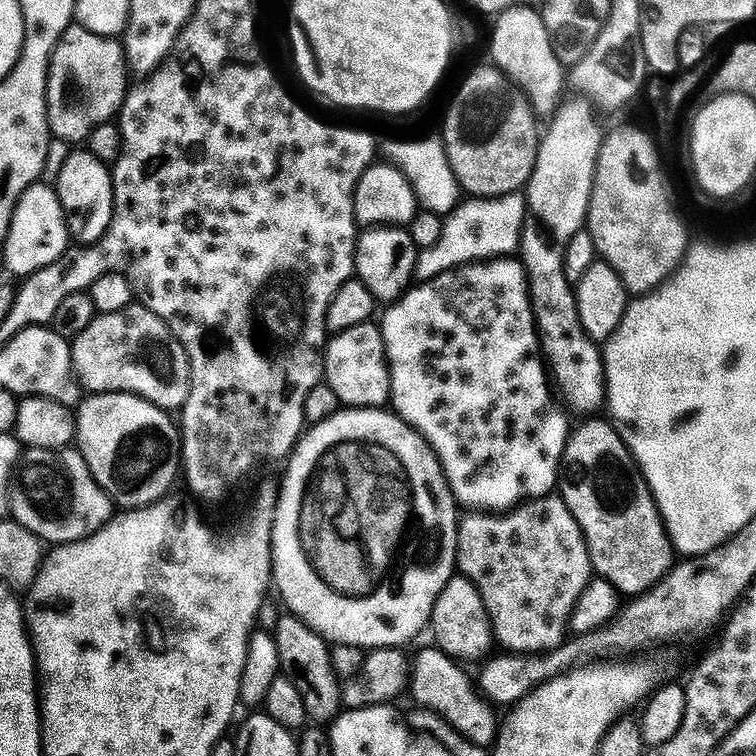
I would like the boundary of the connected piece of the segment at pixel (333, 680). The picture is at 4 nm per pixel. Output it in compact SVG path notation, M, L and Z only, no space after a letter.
M284 614L274 627L280 671L294 686L298 686L298 694L302 694L302 702L306 702L309 721L320 726L331 725L342 711L342 686L338 681L332 665L332 648L329 641L320 636L304 620L297 616Z

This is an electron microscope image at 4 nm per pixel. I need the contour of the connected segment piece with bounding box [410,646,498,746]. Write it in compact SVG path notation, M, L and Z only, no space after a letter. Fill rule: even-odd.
M435 646L424 648L416 656L416 661L412 660L410 664L410 690L412 696L416 699L415 703L421 708L429 708L431 712L436 712L450 726L457 728L467 740L475 744L491 745L498 735L498 716L492 713L493 707L477 692L470 681L464 677L464 672L460 669L461 665L453 657L440 651Z

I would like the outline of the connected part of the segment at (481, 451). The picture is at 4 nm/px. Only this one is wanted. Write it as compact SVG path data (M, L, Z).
M503 258L493 259L491 262L465 264L464 267L442 273L432 281L417 283L385 312L388 313L384 316L382 331L384 348L388 352L388 367L392 374L391 407L397 416L401 416L410 427L415 428L436 451L436 457L444 468L444 477L448 479L457 505L464 507L465 504L465 509L468 510L511 510L525 498L549 495L557 487L560 479L560 463L564 461L564 447L568 444L570 435L567 416L569 413L556 405L556 400L552 397L552 388L548 385L550 368L542 351L532 299L528 297L528 275L524 272L523 263L516 258Z

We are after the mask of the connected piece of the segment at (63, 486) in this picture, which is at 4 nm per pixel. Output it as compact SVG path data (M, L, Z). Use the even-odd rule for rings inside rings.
M29 448L16 461L12 478L8 481L8 506L11 519L30 530L38 539L48 546L77 544L78 541L92 536L103 528L114 516L114 505L100 483L92 477L84 456L78 450L42 450Z

